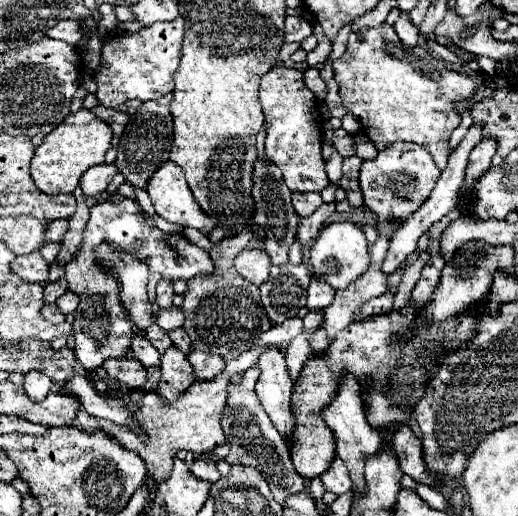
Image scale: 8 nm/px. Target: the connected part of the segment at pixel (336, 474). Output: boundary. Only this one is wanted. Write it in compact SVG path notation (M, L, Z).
M334 456L330 468L320 476L320 480L328 492L334 492L338 496L352 490L352 480L348 476L348 470L344 468L344 462L338 456Z

